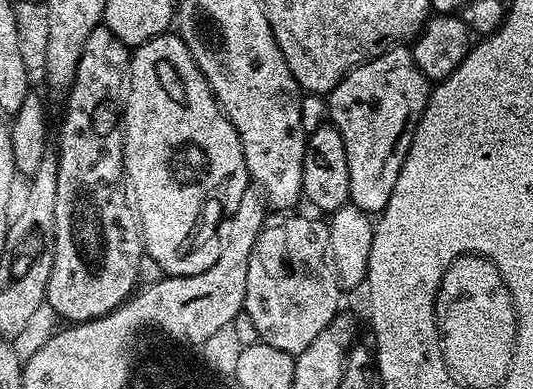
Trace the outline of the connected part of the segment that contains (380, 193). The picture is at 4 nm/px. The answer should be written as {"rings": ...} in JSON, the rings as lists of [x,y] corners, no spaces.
{"rings":[[[405,47],[388,49],[383,55],[357,65],[327,95],[327,117],[338,129],[346,148],[347,169],[350,171],[349,201],[370,215],[380,215],[395,191],[395,179],[409,154],[413,133],[429,102],[430,82],[419,71],[412,52]]]}

